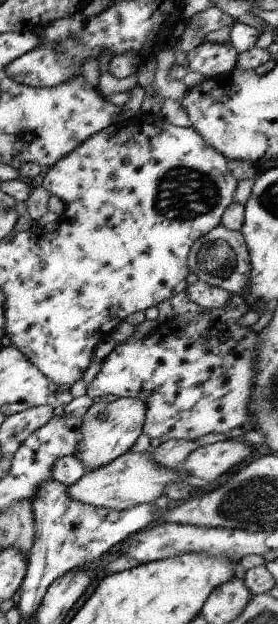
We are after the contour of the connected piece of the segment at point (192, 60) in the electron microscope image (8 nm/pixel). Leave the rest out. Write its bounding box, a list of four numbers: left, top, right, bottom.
[186,40,238,78]

